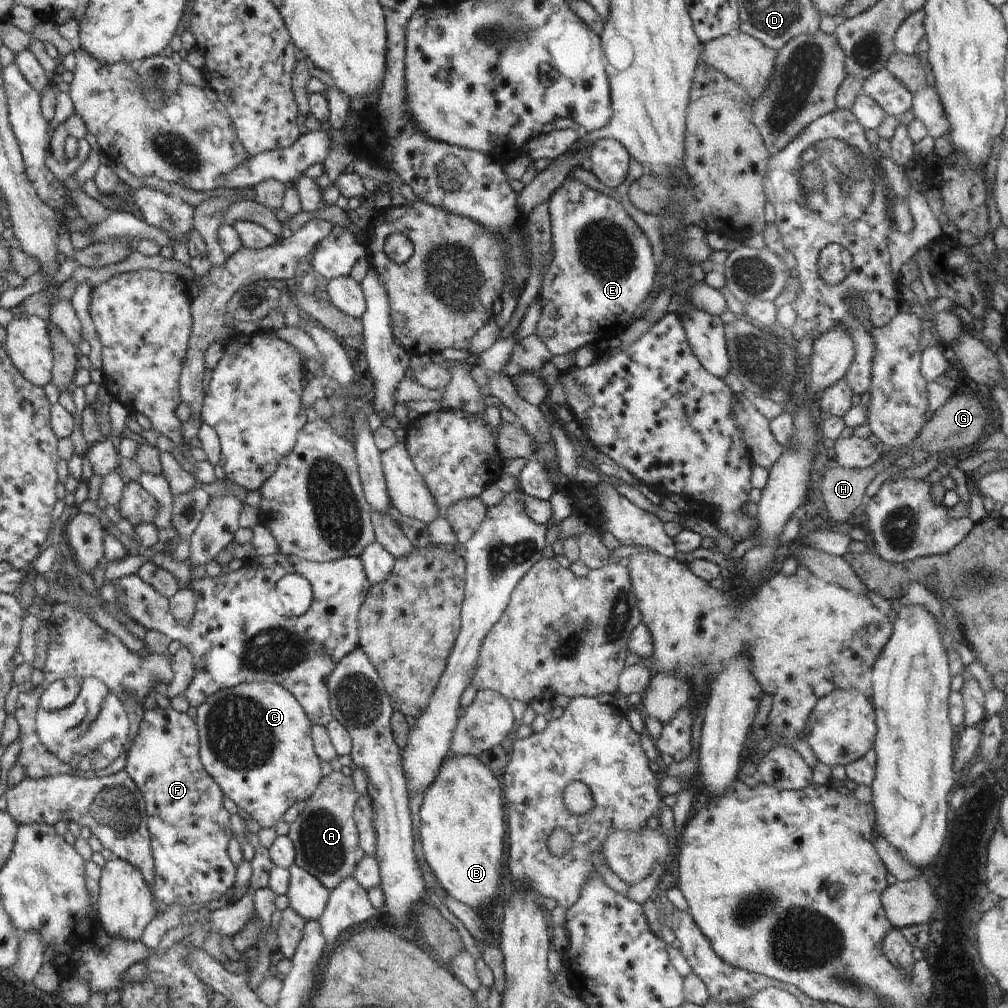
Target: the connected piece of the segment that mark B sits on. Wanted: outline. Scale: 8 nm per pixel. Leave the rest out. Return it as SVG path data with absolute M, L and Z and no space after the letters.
M454 755L445 757L438 769L434 782L423 794L420 816L420 836L424 858L432 868L440 887L459 900L471 906L476 912L484 912L496 902L496 891L502 876L502 858L504 858L504 806L502 788L499 779L476 755Z

